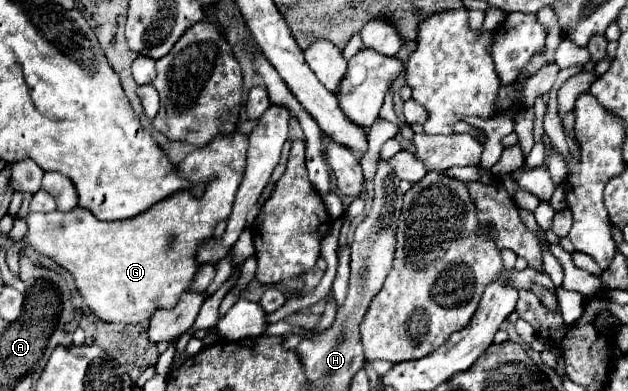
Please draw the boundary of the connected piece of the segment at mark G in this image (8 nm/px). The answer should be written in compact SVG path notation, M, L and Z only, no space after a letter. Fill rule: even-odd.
M241 131L215 135L205 147L189 153L181 163L177 163L177 175L191 185L205 185L201 197L195 197L191 189L183 189L173 193L171 197L161 199L149 211L139 213L137 217L123 221L99 221L89 209L77 207L69 213L53 211L53 213L29 213L27 215L27 235L25 243L35 251L49 255L61 267L69 269L75 277L77 289L91 311L111 323L141 323L151 319L155 309L171 309L183 291L187 291L199 273L201 265L197 265L197 249L213 237L215 227L221 221L229 219L233 209L233 197L237 193L237 185L241 185L241 177L245 175L245 153L247 153L247 135Z

